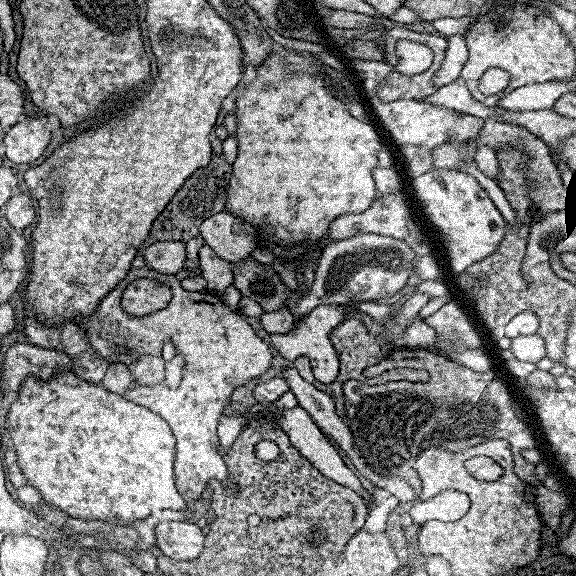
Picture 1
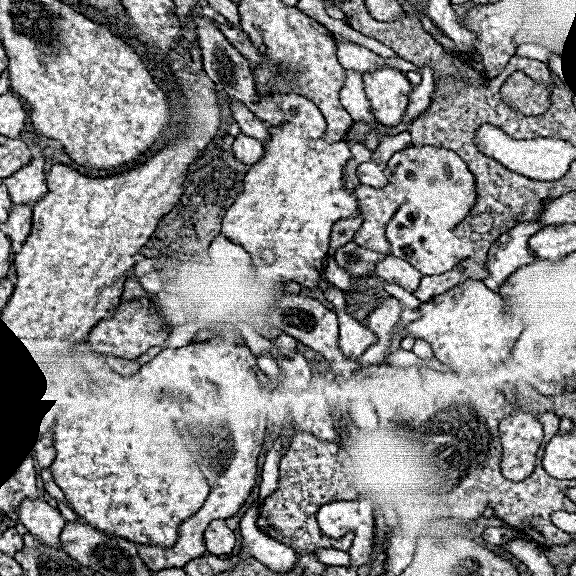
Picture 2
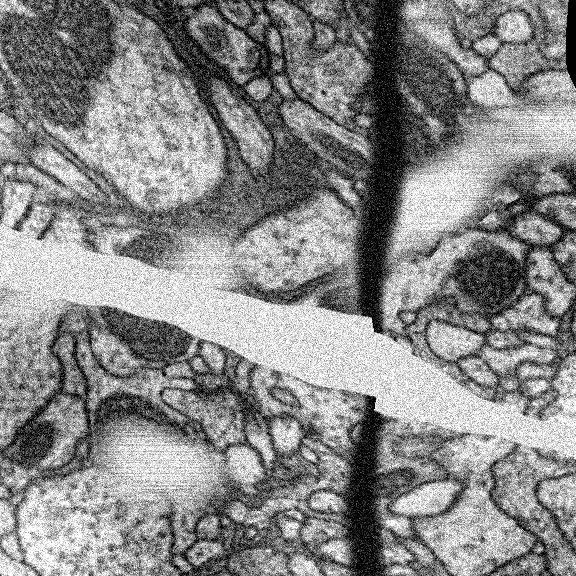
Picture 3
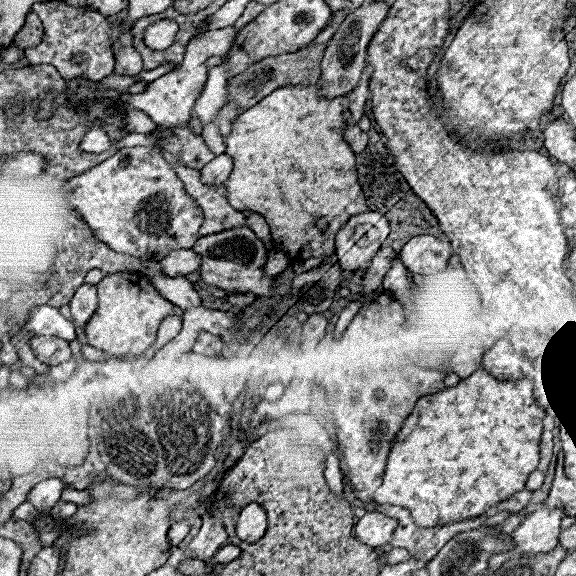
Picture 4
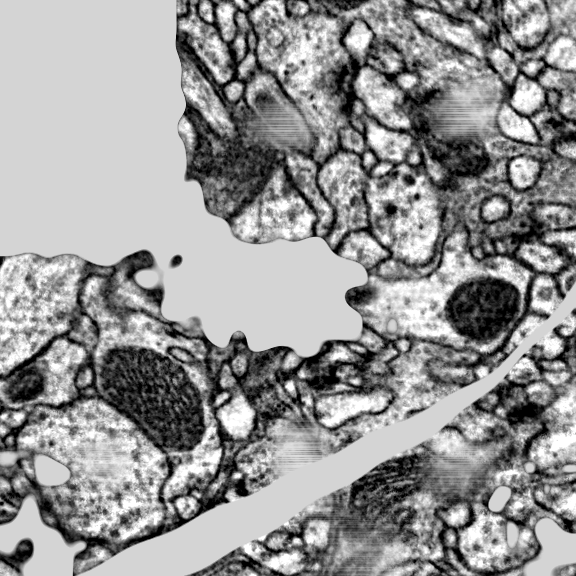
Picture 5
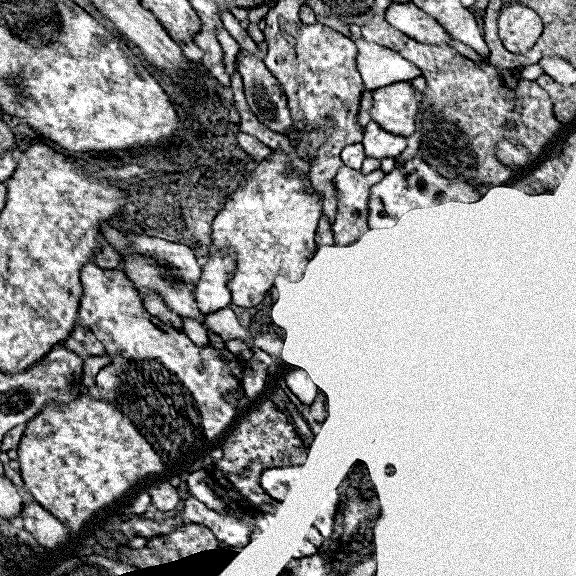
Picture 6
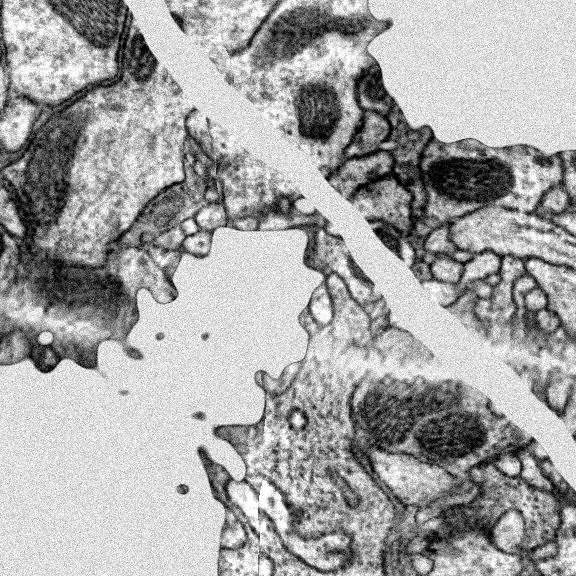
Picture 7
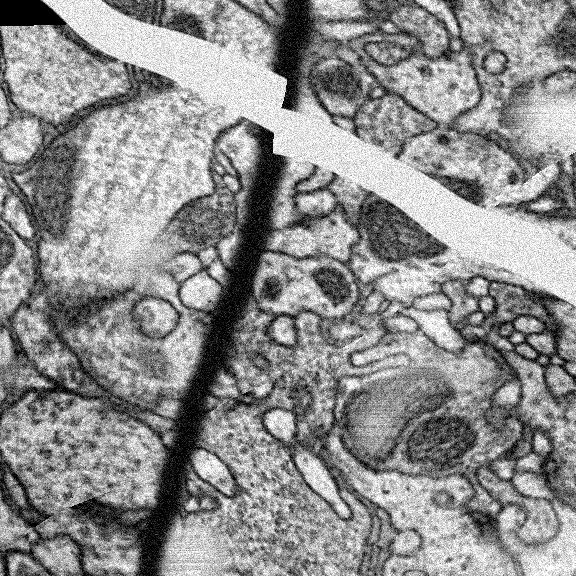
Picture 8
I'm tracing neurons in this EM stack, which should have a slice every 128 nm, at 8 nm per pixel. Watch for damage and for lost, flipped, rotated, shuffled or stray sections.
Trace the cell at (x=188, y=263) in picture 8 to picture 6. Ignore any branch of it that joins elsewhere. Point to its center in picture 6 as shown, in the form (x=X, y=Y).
(x=110, y=259)

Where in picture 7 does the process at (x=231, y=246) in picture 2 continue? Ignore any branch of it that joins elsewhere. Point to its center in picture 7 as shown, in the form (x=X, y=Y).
(x=213, y=218)

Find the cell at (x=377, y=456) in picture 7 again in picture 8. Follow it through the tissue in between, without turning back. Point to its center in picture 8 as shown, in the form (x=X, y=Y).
(x=462, y=557)

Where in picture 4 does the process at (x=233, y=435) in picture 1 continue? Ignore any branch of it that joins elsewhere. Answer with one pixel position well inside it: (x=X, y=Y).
(x=331, y=473)

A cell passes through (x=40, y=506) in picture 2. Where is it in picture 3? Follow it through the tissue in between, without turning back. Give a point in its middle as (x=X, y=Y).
(x=1, y=518)

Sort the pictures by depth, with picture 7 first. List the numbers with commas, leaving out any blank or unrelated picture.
7, 8, 1, 4, 2, 6, 5, 3

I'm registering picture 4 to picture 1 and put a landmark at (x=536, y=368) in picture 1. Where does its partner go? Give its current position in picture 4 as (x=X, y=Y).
(x=40, y=370)

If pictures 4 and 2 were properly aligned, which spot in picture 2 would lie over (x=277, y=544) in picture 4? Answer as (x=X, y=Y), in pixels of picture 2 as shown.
(x=312, y=552)

